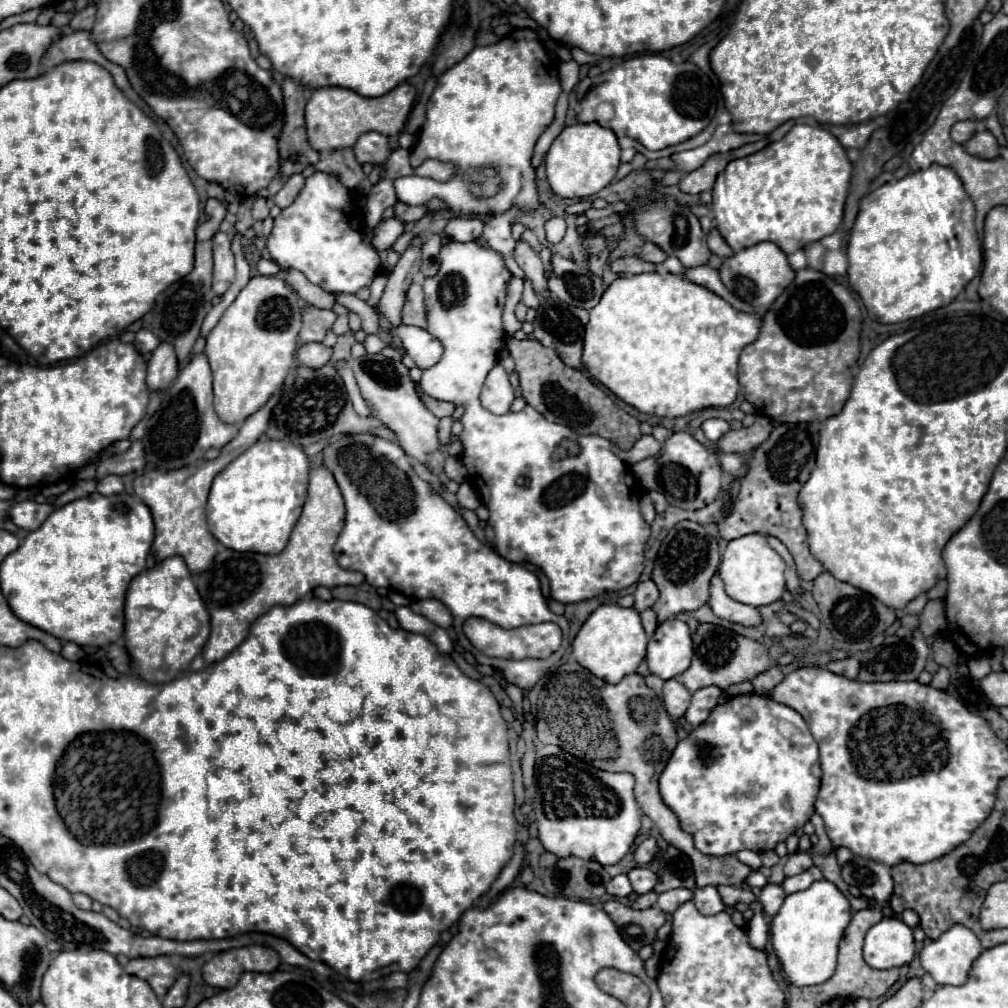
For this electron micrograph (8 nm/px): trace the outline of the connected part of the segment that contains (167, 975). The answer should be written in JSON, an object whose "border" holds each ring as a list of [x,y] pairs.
{"border":[[[168,956],[162,958],[136,958],[130,960],[124,970],[132,976],[138,976],[150,984],[150,988],[156,992],[158,998],[164,998],[164,994],[170,990],[170,986],[178,978],[178,970],[172,966]]]}

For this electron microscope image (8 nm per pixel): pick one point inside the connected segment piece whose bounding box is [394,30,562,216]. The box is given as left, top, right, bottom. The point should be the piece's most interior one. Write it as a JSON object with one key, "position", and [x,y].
{"position":[489,110]}

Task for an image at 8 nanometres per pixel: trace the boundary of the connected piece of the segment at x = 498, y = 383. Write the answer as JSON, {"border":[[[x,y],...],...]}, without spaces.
{"border":[[[500,364],[490,370],[480,394],[480,402],[492,414],[506,414],[510,410],[510,404],[514,402],[514,390],[508,382],[508,374]]]}

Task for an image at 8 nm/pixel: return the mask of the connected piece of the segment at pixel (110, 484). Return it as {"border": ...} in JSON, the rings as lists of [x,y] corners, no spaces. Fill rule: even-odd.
{"border":[[[104,476],[104,478],[98,482],[96,490],[98,490],[100,494],[110,496],[110,494],[122,492],[122,490],[124,490],[124,484],[122,484],[122,478],[120,478],[120,476]]]}

